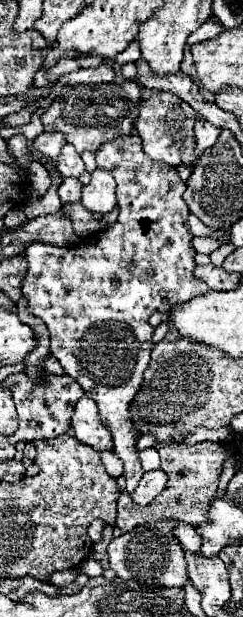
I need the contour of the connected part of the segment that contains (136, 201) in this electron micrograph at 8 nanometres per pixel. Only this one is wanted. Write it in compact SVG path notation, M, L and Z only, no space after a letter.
M134 133L130 137L120 137L120 139L114 139L110 143L106 143L102 147L100 153L96 153L96 163L98 167L104 167L104 169L110 169L110 173L114 175L116 179L116 199L118 199L118 207L120 207L120 215L118 215L118 221L116 225L108 227L108 229L102 229L100 233L96 235L90 235L86 239L80 239L76 245L50 245L50 243L44 243L44 241L36 241L32 245L26 247L26 259L28 259L28 275L24 279L24 285L22 285L22 293L24 293L24 299L28 299L28 311L36 317L42 319L42 323L48 327L48 333L50 333L50 353L60 361L60 365L64 367L66 375L70 375L74 381L78 381L78 385L84 389L84 393L88 393L96 405L98 405L98 411L100 411L100 421L110 429L112 433L112 441L114 441L114 453L122 459L124 463L124 477L126 477L126 491L132 493L136 489L136 485L140 483L142 475L144 475L144 469L138 461L138 451L136 451L136 443L140 439L140 433L138 429L132 425L132 413L130 413L130 403L134 401L134 395L138 393L138 387L142 385L142 379L144 379L144 371L150 363L150 353L154 349L154 343L152 343L152 333L154 329L150 327L148 319L154 311L158 313L164 313L168 315L170 309L174 309L174 305L180 305L180 303L186 303L190 301L192 297L196 295L202 295L208 291L208 287L204 285L204 281L198 281L194 277L194 249L192 249L192 235L190 231L186 229L184 221L186 217L190 215L190 211L186 209L186 203L182 199L182 193L186 189L186 185L182 183L182 179L178 177L176 169L174 167L168 167L168 165L162 165L162 163L156 163L152 161L150 157L146 157L146 153L142 151L142 139Z

